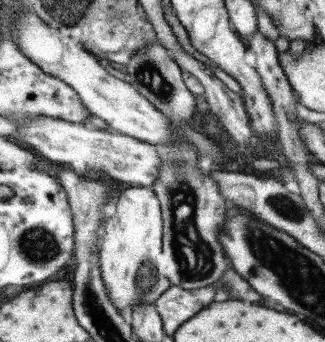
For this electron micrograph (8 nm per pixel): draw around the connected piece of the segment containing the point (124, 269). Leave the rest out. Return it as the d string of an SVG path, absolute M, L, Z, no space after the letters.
M123 185L115 197L116 211L103 226L105 232L98 242L99 267L107 295L118 310L133 308L137 304L155 304L155 300L171 285L164 276L162 265L162 209L156 193L140 185Z

